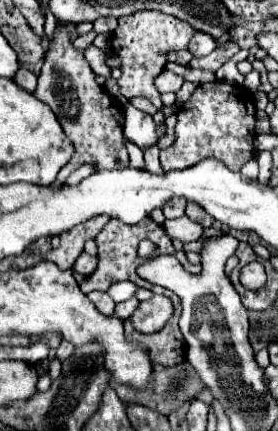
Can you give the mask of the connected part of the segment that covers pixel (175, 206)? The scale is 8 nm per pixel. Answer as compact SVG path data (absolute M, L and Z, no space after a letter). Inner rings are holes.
M178 197L174 201L168 201L162 211L164 211L166 219L178 219L178 217L184 217L184 207L186 207L186 199Z

